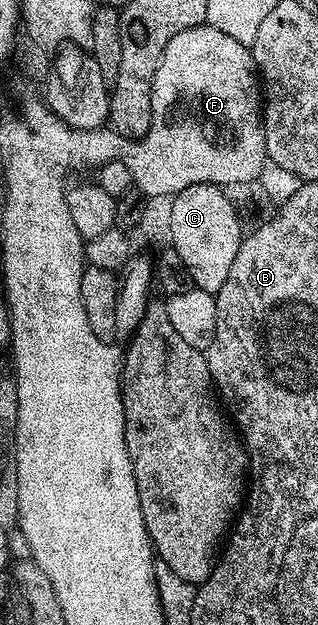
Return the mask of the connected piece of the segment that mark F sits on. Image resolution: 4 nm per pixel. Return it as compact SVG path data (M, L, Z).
M204 23L176 34L162 52L160 66L153 76L152 122L148 134L139 140L128 139L107 126L102 128L102 136L110 136L110 140L102 140L102 148L114 148L114 140L126 144L126 152L118 152L118 156L110 158L125 166L133 187L148 198L173 198L195 184L232 188L238 184L255 183L261 179L263 167L268 163L263 111L261 81L253 51L236 38Z

